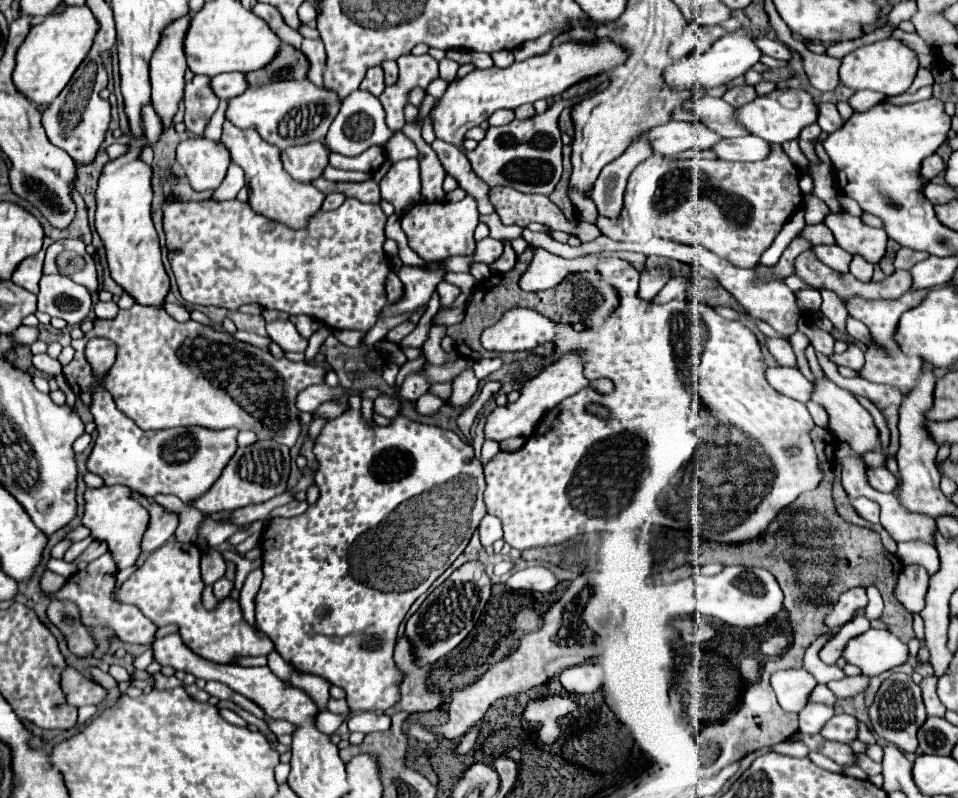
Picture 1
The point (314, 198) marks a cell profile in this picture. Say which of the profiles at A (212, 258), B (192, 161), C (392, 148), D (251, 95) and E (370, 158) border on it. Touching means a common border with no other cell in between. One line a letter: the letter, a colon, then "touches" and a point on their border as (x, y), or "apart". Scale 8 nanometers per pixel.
A: touches (282, 223)
B: touches (228, 151)
C: apart
D: touches (257, 132)
E: apart

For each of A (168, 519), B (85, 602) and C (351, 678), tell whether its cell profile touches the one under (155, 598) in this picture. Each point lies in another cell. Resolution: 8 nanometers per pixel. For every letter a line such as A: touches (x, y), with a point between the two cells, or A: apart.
A: touches (160, 546)
B: touches (142, 612)
C: touches (267, 636)

